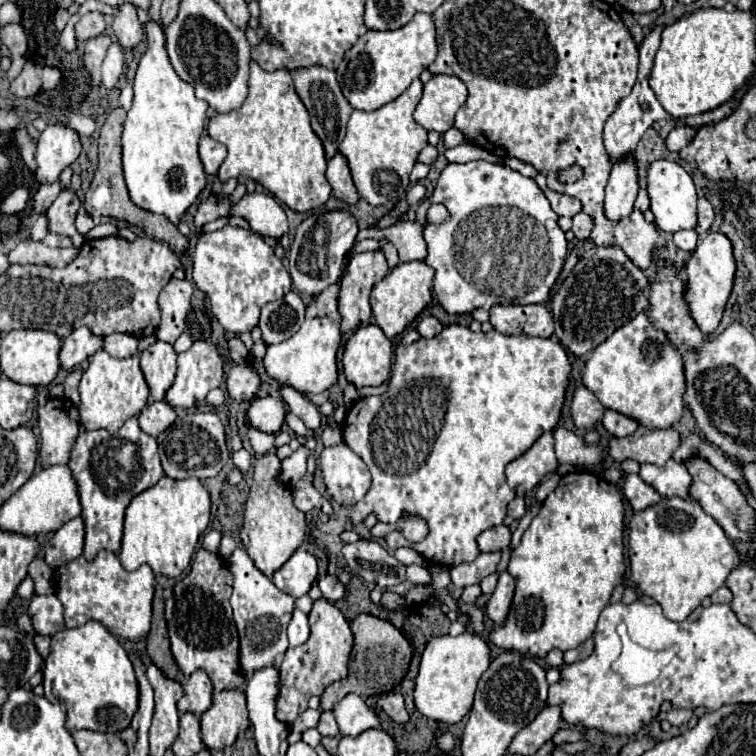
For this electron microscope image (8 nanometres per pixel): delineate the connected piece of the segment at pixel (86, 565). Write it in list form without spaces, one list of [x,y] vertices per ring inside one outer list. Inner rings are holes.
[[[102,550],[92,562],[86,562],[82,556],[72,560],[68,566],[54,572],[54,582],[58,584],[58,598],[64,604],[66,628],[98,620],[114,636],[122,636],[126,640],[138,640],[150,632],[154,596],[154,574],[150,566],[144,564],[138,570],[128,572],[116,554]]]

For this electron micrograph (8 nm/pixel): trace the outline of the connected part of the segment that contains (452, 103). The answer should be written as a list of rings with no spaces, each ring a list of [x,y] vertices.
[[[432,76],[430,82],[424,84],[424,94],[414,112],[414,120],[428,132],[434,130],[438,134],[444,134],[454,126],[454,116],[460,110],[460,106],[466,102],[466,98],[468,98],[468,90],[458,76]]]

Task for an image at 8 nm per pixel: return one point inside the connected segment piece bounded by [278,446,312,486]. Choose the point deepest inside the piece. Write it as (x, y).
(293, 469)

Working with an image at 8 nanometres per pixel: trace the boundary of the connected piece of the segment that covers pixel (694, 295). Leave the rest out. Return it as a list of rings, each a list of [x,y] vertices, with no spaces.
[[[708,232],[700,236],[696,250],[692,252],[690,260],[686,262],[686,304],[690,308],[690,314],[694,316],[694,322],[698,324],[700,332],[704,336],[712,334],[722,318],[726,300],[732,290],[732,280],[734,280],[734,256],[732,256],[732,244],[724,234],[718,232]]]

